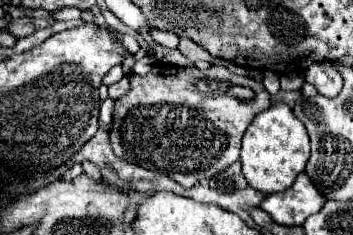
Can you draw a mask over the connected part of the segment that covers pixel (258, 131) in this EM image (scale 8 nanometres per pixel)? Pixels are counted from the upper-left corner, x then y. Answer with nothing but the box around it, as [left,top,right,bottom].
[243,103,309,195]

